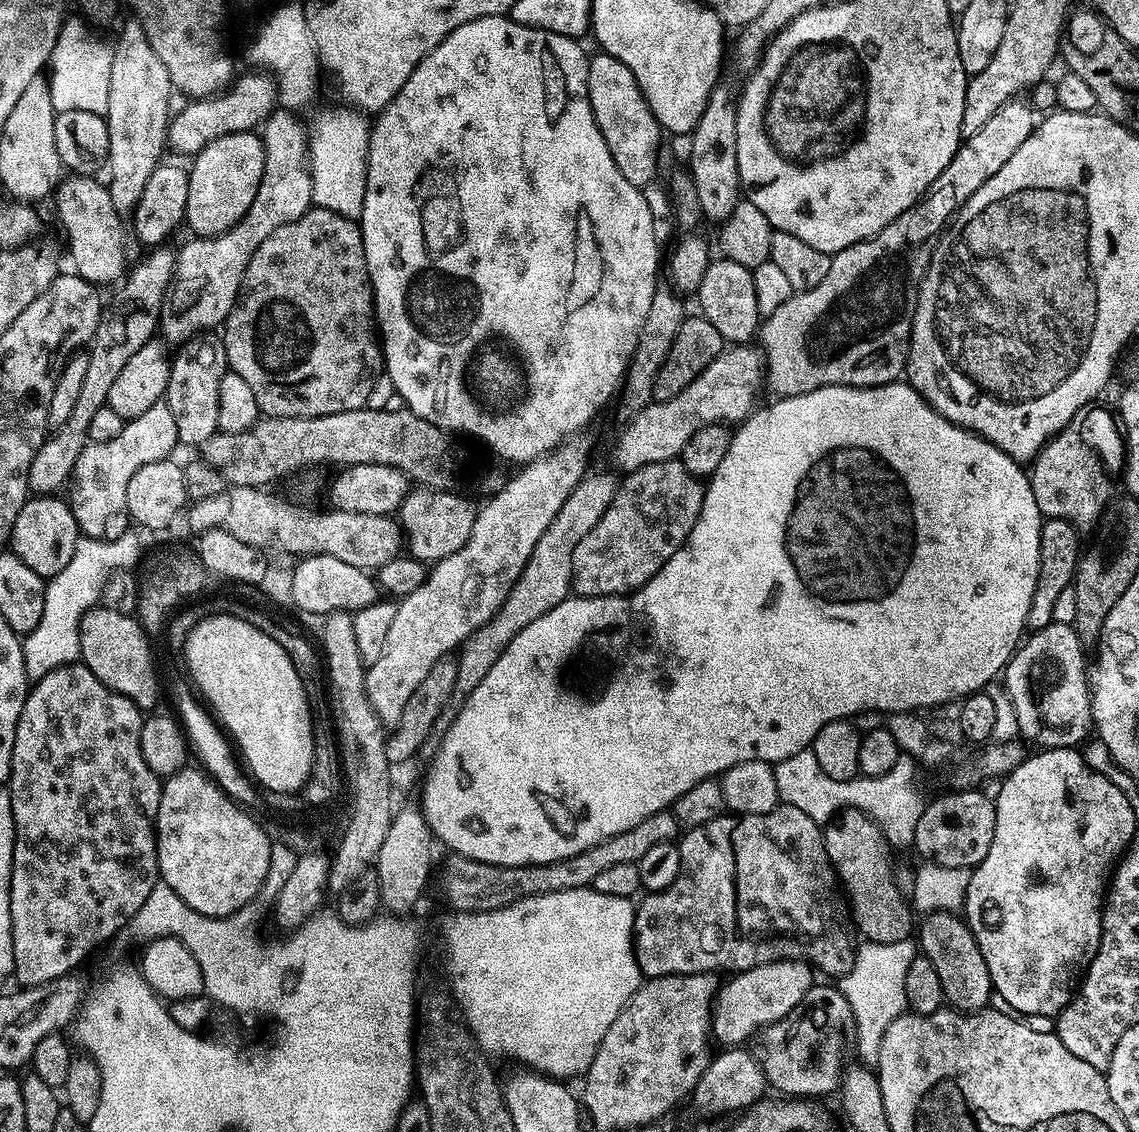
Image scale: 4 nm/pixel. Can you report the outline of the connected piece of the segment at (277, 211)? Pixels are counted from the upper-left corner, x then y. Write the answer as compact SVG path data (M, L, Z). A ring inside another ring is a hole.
M277 110L268 115L267 120L262 125L262 139L264 141L264 153L266 154L266 162L264 163L264 173L262 174L262 182L258 182L258 194L254 194L254 202L250 206L250 210L246 210L246 214L233 226L230 230L226 230L217 236L201 236L199 238L189 239L189 244L184 244L175 253L176 264L173 266L172 280L169 282L167 290L165 290L164 301L161 304L160 320L158 332L161 337L169 345L179 346L186 343L192 336L198 336L201 332L216 330L223 325L228 319L230 310L236 304L236 299L240 293L240 287L244 284L244 271L250 262L250 258L254 254L254 250L258 250L258 246L262 246L262 242L266 242L266 238L270 234L274 234L274 230L278 230L278 226L286 226L286 222L294 222L298 218L302 218L302 214L306 214L308 209L313 207L312 203L312 174L308 166L308 137L310 135L306 124L299 120L297 113L292 110Z

